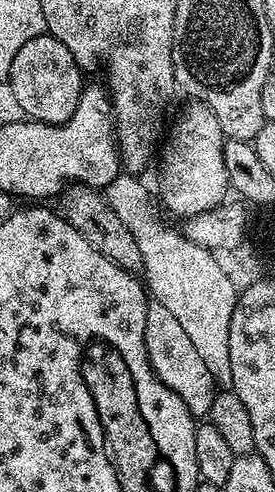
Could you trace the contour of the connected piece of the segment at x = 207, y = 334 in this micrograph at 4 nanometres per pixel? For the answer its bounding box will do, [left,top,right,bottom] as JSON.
[105,173,237,388]

